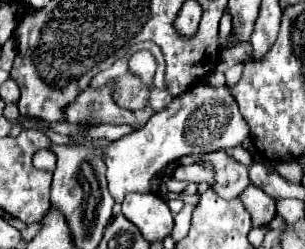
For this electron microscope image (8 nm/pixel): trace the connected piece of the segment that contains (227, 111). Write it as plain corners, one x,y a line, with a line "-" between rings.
199,84
193,90
177,96
167,110
153,114
153,118
133,134
115,140
105,148
107,182
115,202
121,202
129,192
151,192
151,180
171,162
185,154
203,156
225,150
243,142
249,136
249,126
239,114
237,102
227,86
213,88

